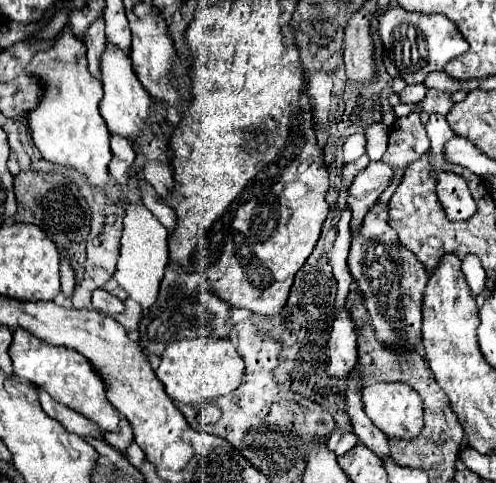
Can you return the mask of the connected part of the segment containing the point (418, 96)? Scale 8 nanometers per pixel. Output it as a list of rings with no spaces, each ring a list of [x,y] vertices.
[[[407,85],[407,87],[399,93],[399,97],[401,97],[401,101],[419,103],[419,101],[425,97],[425,93],[427,93],[427,87],[425,87],[425,85]]]

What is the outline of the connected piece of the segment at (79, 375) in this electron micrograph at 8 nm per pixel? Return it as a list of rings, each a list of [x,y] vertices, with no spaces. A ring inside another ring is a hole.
[[[19,329],[13,333],[13,343],[9,347],[9,355],[13,361],[15,375],[29,379],[37,387],[45,389],[57,403],[67,405],[69,409],[81,413],[83,417],[93,421],[103,433],[117,429],[119,415],[115,413],[115,407],[111,407],[111,403],[107,401],[107,395],[105,395],[107,385],[87,357],[83,357],[81,353],[77,353],[73,349],[47,345],[25,329]]]

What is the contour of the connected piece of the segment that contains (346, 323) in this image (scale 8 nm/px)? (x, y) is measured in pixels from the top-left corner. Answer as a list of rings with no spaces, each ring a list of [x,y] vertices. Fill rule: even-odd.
[[[347,307],[337,315],[329,339],[329,365],[327,375],[331,379],[345,379],[357,363],[357,335]]]

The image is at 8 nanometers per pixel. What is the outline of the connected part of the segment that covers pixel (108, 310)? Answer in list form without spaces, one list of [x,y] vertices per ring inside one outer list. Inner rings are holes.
[[[97,289],[93,293],[93,307],[99,311],[99,313],[105,313],[105,315],[117,315],[117,313],[123,313],[125,311],[125,305],[121,299],[117,299],[115,295],[103,291],[103,289]]]

